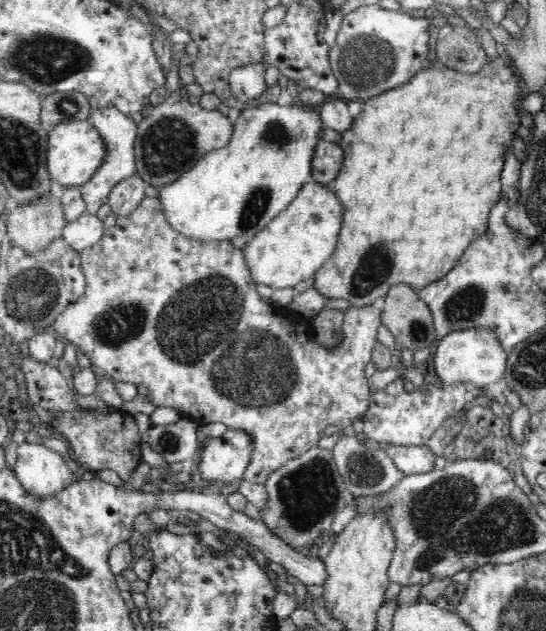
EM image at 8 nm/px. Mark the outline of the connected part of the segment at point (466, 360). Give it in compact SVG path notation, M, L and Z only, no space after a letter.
M474 327L450 332L442 338L437 344L433 364L443 385L453 385L462 381L483 387L499 382L505 376L508 354L496 329Z

